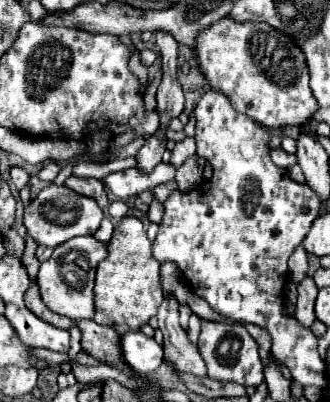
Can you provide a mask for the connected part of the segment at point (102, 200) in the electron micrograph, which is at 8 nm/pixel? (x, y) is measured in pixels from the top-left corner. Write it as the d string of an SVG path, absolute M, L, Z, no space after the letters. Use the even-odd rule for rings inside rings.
M70 176L66 182L64 182L70 190L82 194L82 196L90 196L98 202L100 208L106 208L110 202L108 202L108 194L106 194L106 188L100 180L96 178L76 178L76 176Z

